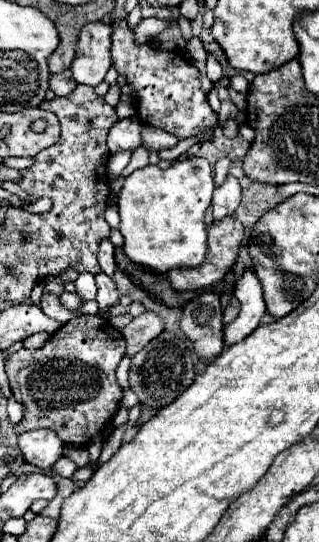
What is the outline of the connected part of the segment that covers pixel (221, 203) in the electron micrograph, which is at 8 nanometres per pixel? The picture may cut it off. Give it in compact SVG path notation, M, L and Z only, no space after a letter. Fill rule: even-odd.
M227 176L225 182L221 186L215 188L213 192L213 216L215 220L221 220L225 216L233 216L237 206L241 202L241 186L239 186L239 180L235 176Z

